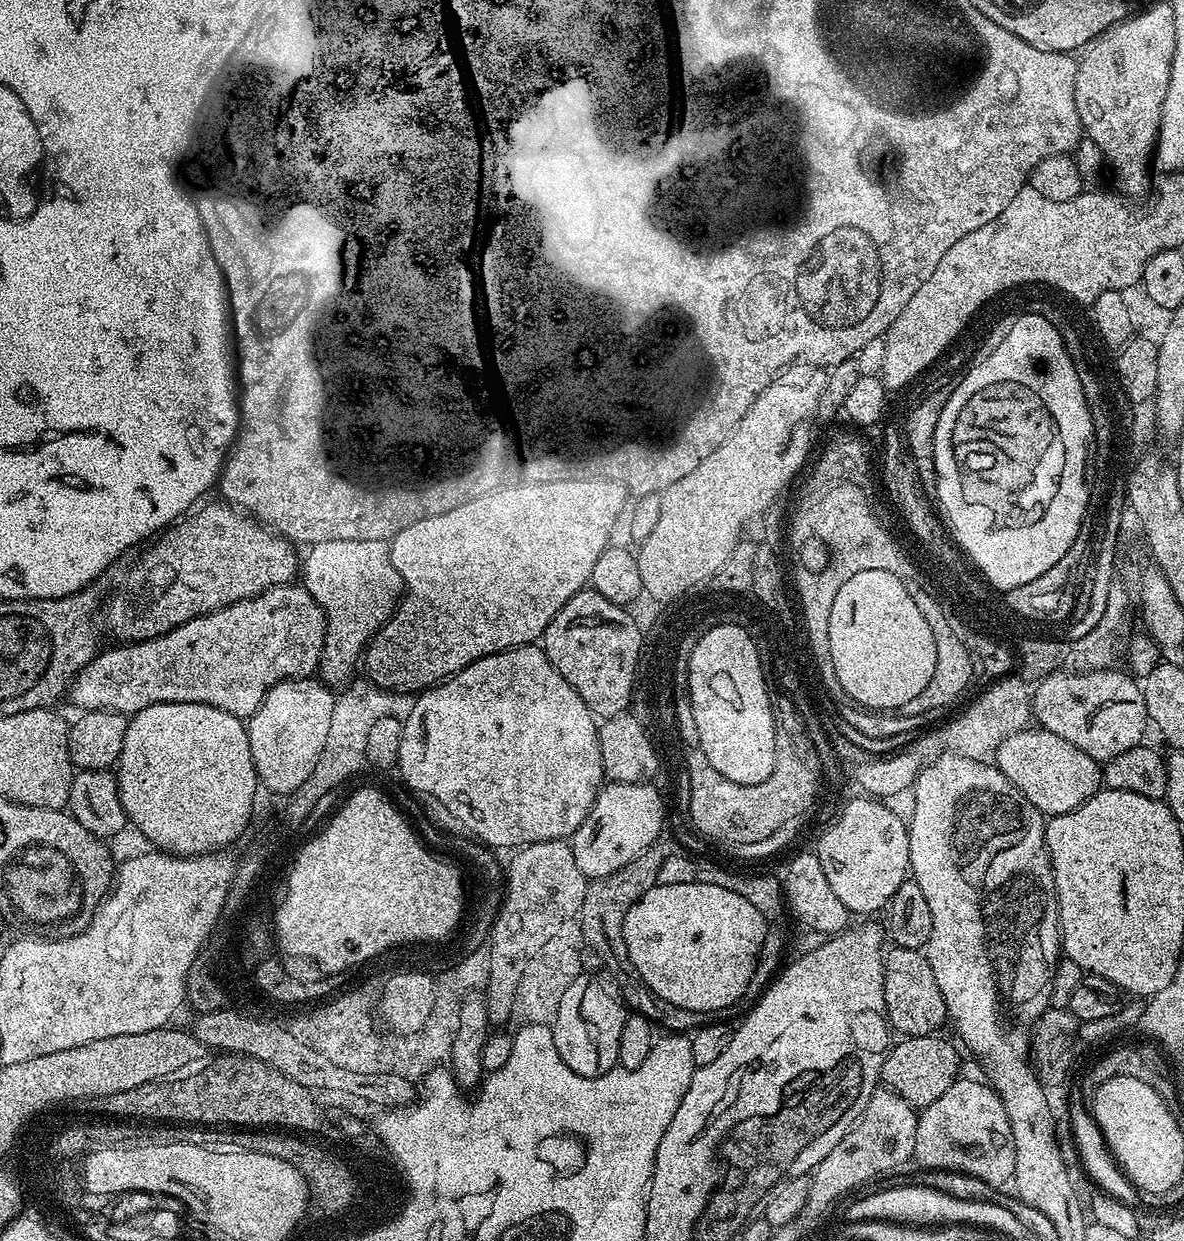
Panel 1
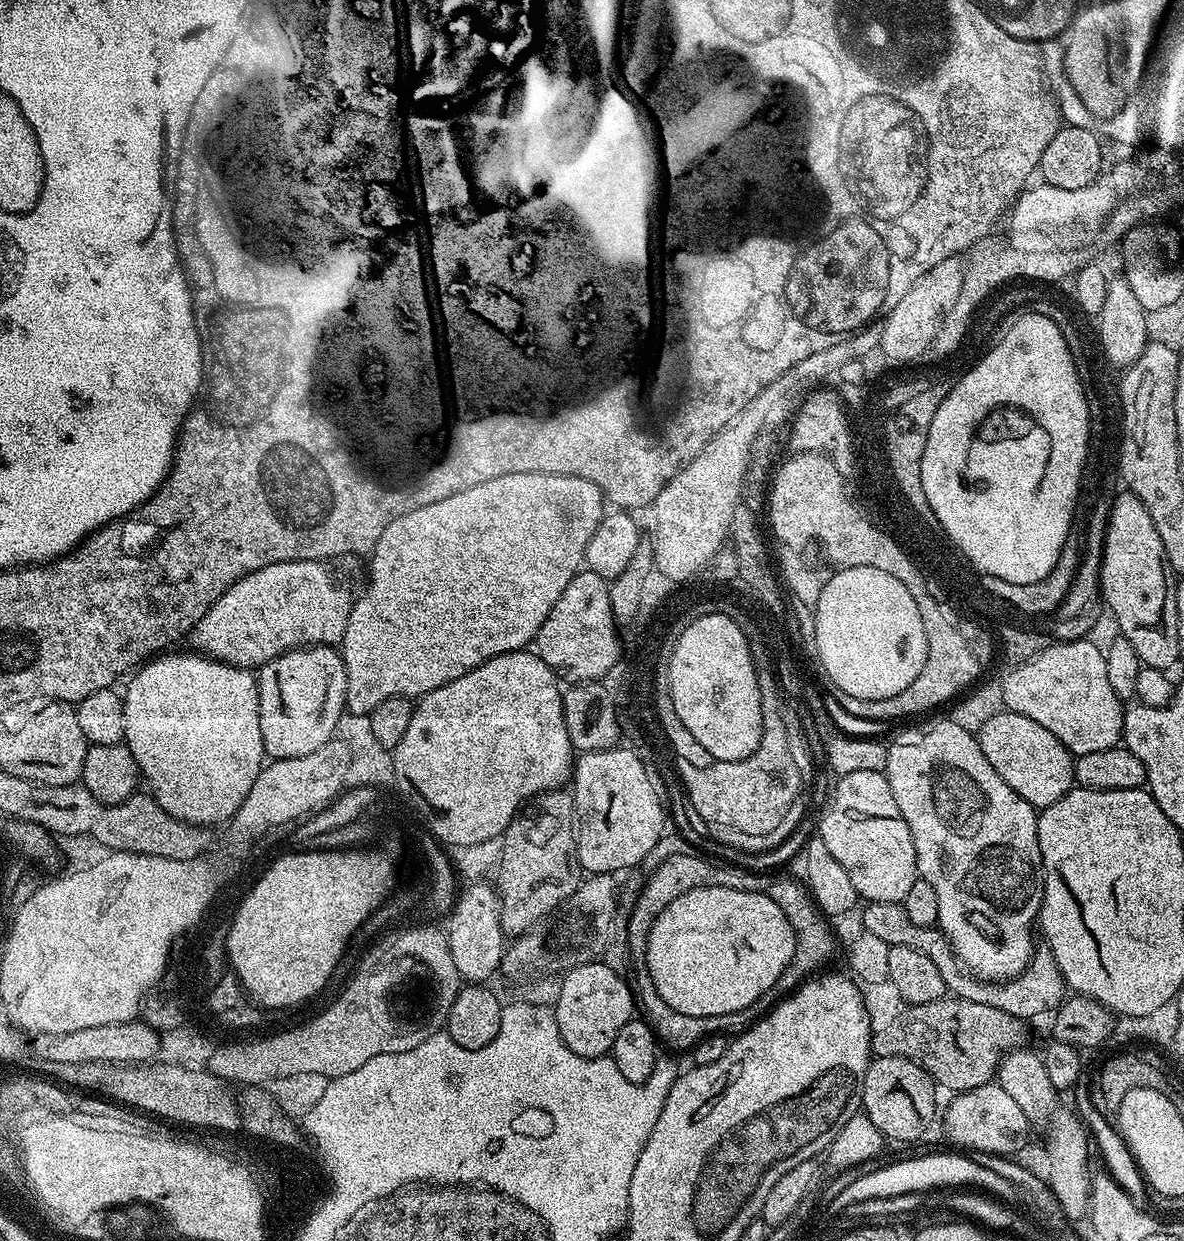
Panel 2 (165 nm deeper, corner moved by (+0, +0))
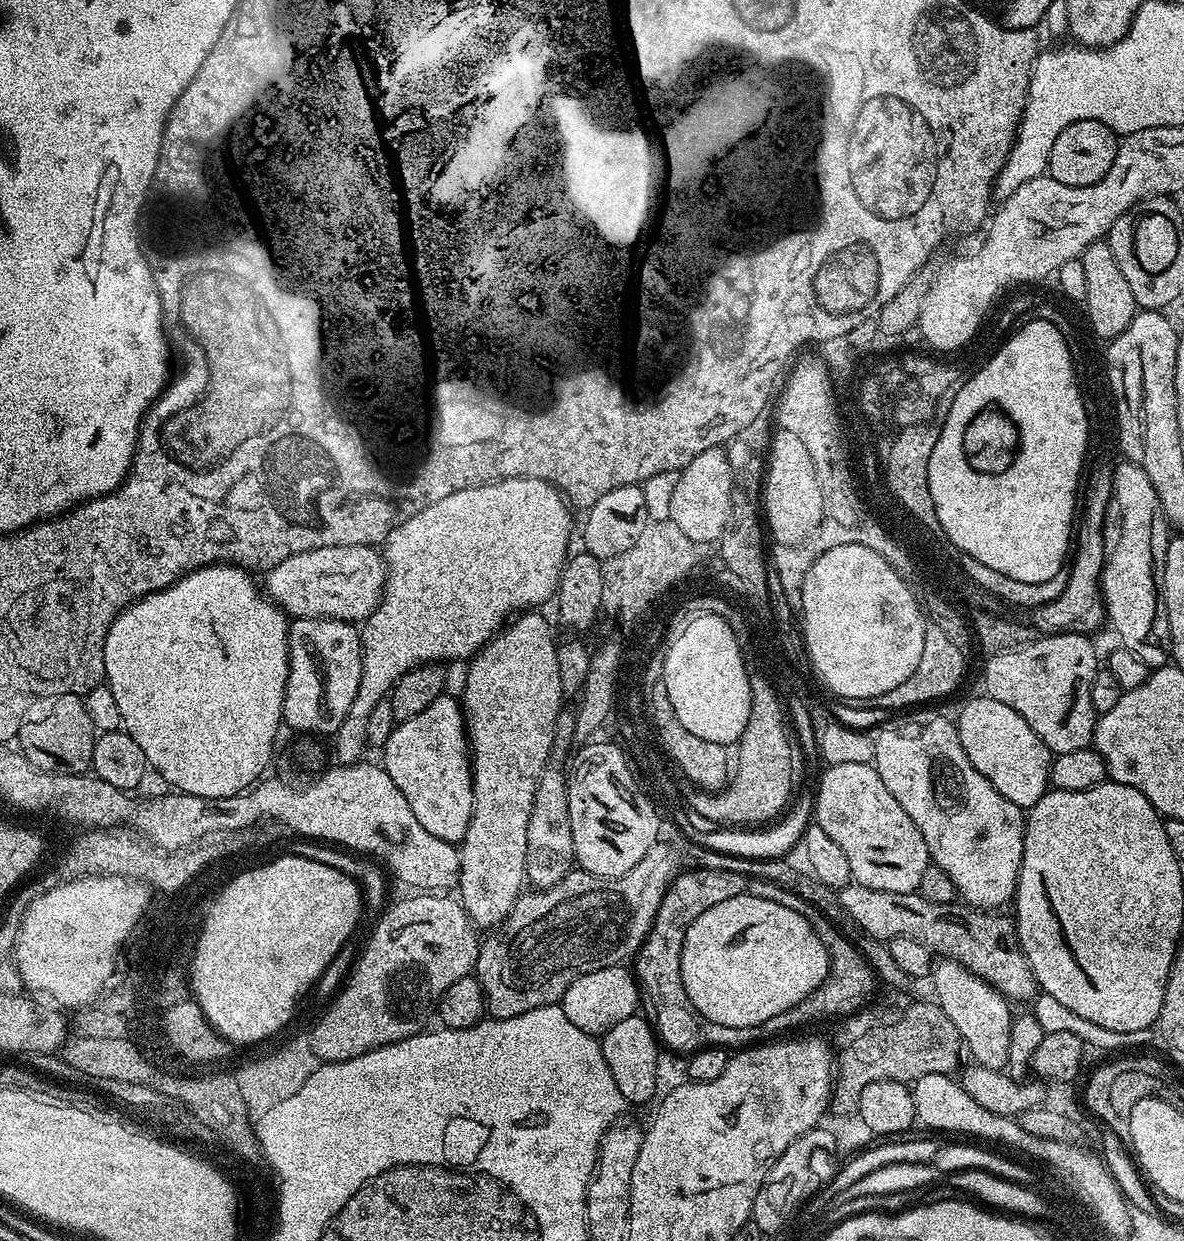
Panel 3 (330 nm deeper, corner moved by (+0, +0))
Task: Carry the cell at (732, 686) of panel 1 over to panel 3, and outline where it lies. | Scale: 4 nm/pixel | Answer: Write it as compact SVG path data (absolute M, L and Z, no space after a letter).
M712 612L708 620L695 620L671 637L663 686L678 722L695 738L732 746L746 730L752 705L747 666L735 630L723 617Z

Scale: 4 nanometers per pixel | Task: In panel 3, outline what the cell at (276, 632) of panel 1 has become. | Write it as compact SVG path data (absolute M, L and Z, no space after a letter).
M366 544L306 550L267 569L266 596L289 618L363 622L380 605L385 571L383 555Z

